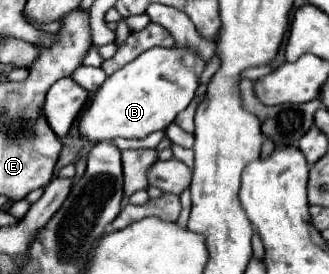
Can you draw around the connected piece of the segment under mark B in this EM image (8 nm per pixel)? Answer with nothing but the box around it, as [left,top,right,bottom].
[79,46,205,144]

